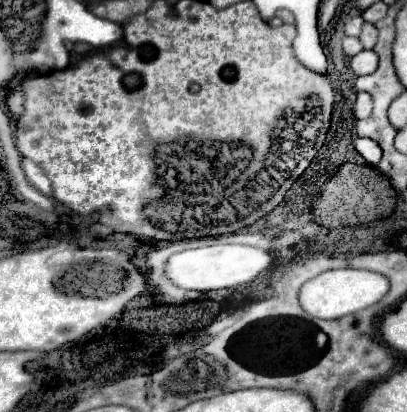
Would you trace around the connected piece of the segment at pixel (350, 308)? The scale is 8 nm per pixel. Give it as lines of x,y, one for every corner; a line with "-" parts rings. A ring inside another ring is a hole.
354,268
326,270
300,288
300,304
314,318
336,320
374,306
376,302
380,302
380,298
384,298
384,294
388,294
388,278
384,278
382,274

